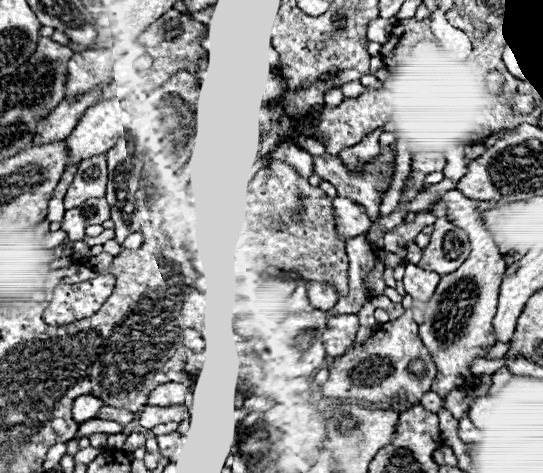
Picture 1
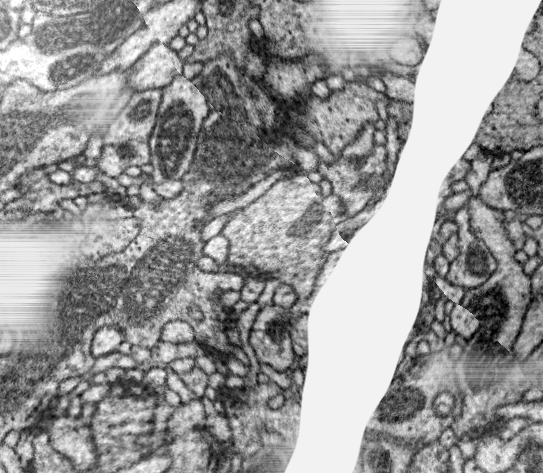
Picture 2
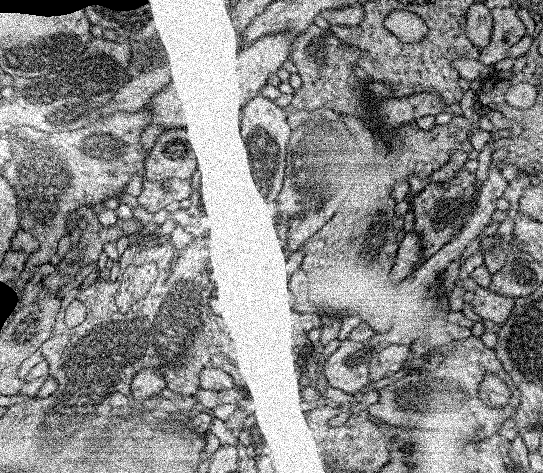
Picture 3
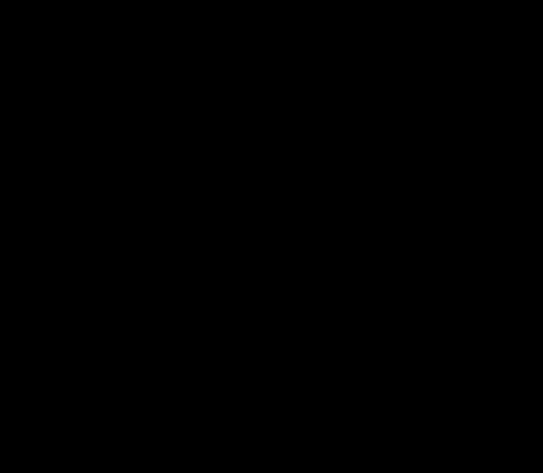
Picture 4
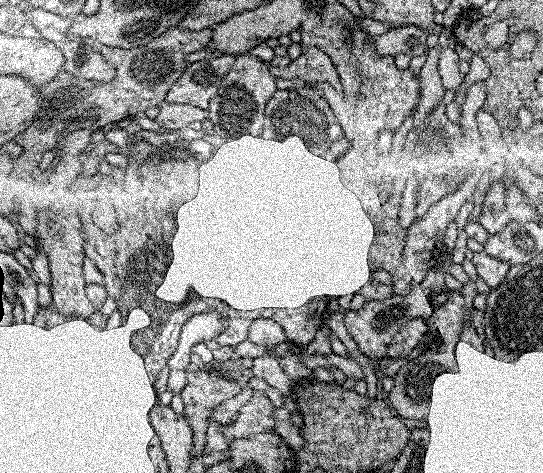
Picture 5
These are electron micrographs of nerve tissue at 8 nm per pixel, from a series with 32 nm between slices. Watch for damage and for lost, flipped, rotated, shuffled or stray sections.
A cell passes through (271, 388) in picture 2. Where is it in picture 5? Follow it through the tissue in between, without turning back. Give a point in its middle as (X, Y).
(341, 440)

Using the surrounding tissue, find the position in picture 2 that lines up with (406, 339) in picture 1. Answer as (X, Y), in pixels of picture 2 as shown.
(439, 375)

